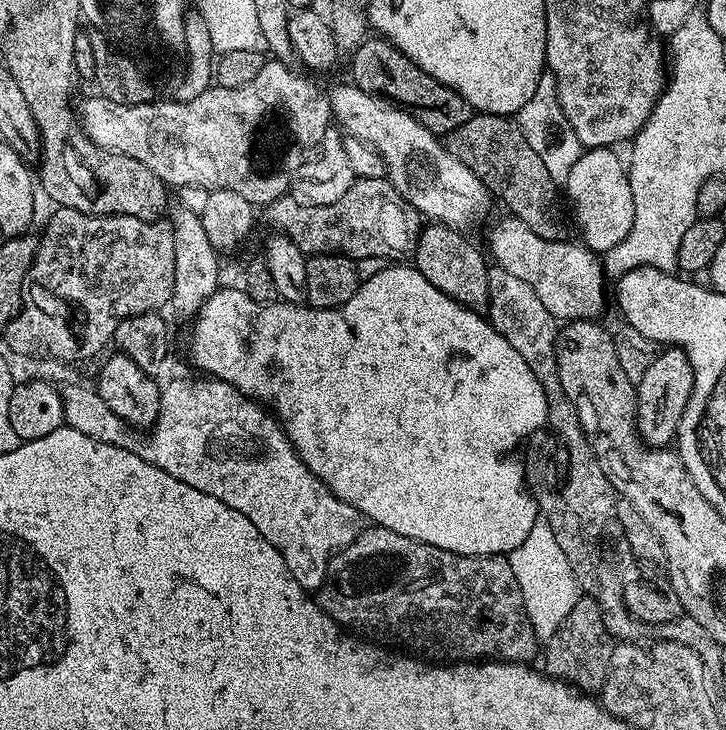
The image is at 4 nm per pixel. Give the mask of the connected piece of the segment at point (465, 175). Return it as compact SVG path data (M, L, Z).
M350 82L330 88L327 93L337 125L347 135L375 146L386 162L386 178L421 217L465 231L466 226L487 212L492 201L487 185L450 154L434 132L427 130L410 114L394 107L385 97L370 95Z

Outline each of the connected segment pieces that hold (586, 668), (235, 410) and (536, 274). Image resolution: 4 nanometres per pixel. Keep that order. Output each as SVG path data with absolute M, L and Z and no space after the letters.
M581 595L580 600L574 602L574 610L570 610L570 614L566 614L562 626L558 626L558 630L554 630L554 634L546 642L545 648L548 649L545 652L543 649L542 652L542 660L544 656L542 668L547 675L554 676L557 680L566 680L585 694L596 694L599 693L600 688L606 682L613 647L614 637L610 634L610 630L606 630L606 622L602 622L602 610L598 610L598 602L594 602L594 598Z
M173 378L168 383L165 383L160 389L160 413L158 414L158 418L153 422L152 427L147 429L144 435L141 435L137 429L131 428L126 422L122 422L122 418L118 418L118 414L114 414L114 410L110 410L110 406L106 406L106 402L102 402L102 398L96 393L95 387L88 385L87 388L84 384L63 385L64 424L74 430L82 430L82 434L86 434L86 438L94 438L94 442L106 442L110 446L118 446L119 448L130 450L134 454L141 456L146 462L150 462L154 466L166 470L166 474L178 478L178 482L186 482L186 486L194 486L194 490L202 490L202 494L210 494L214 498L218 498L218 502L226 502L226 506L230 506L234 510L246 514L246 518L250 518L250 522L254 522L254 526L258 526L262 538L266 538L266 542L270 542L270 546L274 546L274 550L278 550L278 554L282 554L282 558L286 562L290 574L294 574L294 578L298 583L303 586L303 588L319 590L324 584L324 579L328 573L328 563L332 561L332 557L335 556L340 549L357 543L358 538L356 538L356 535L360 532L360 524L362 525L360 512L354 510L354 506L342 502L342 498L335 496L335 494L332 493L311 470L309 470L306 466L306 462L302 462L302 458L294 450L290 438L284 432L284 427L280 425L279 420L272 415L271 411L269 411L265 405L257 404L256 401L251 400L249 396L244 396L238 389L234 386L230 386L224 380L215 378L200 379L204 380L180 380L180 378Z
M505 215L505 220L500 220L492 228L492 233L488 236L487 251L492 251L491 259L495 267L502 270L510 270L517 278L522 278L538 294L538 299L550 310L550 314L556 317L557 321L567 322L569 320L590 320L599 317L599 312L604 308L604 282L606 275L601 267L601 261L597 253L588 251L583 243L571 244L571 239L562 241L547 241L540 238L534 231L528 230L514 215Z

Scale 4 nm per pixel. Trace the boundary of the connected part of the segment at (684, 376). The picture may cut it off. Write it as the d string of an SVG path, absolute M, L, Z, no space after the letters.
M671 346L657 351L654 362L642 374L636 386L636 432L649 448L668 448L675 441L676 431L682 422L682 410L690 402L694 388L694 370L690 358L680 348Z

